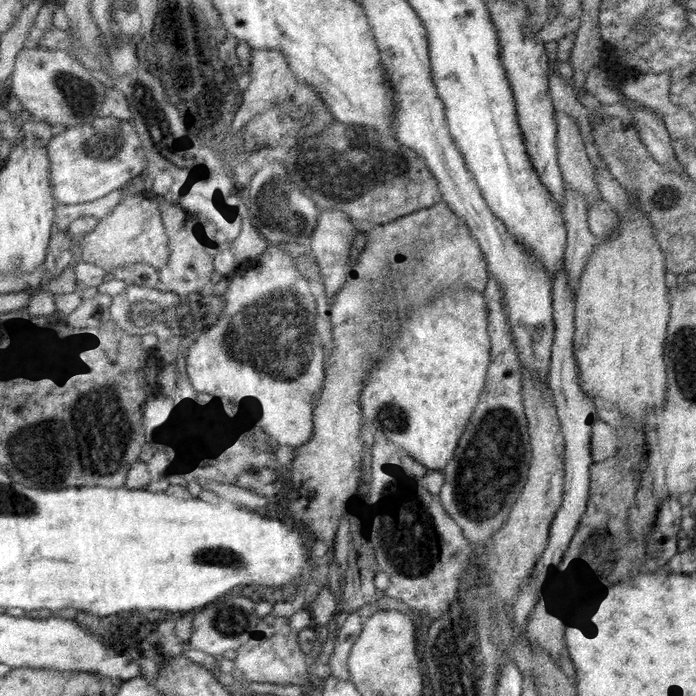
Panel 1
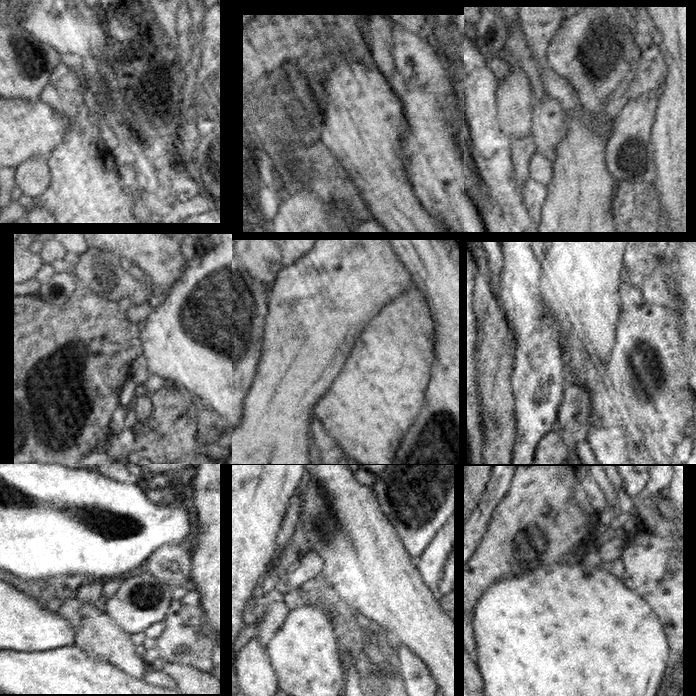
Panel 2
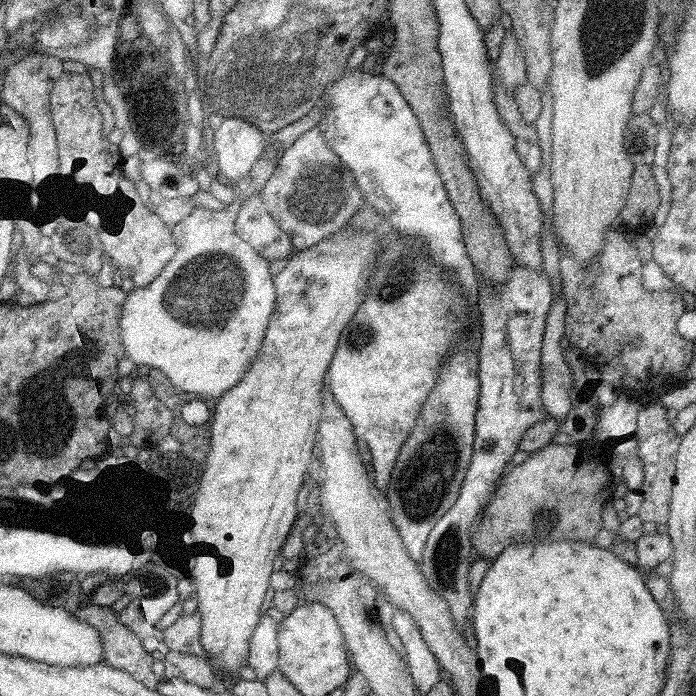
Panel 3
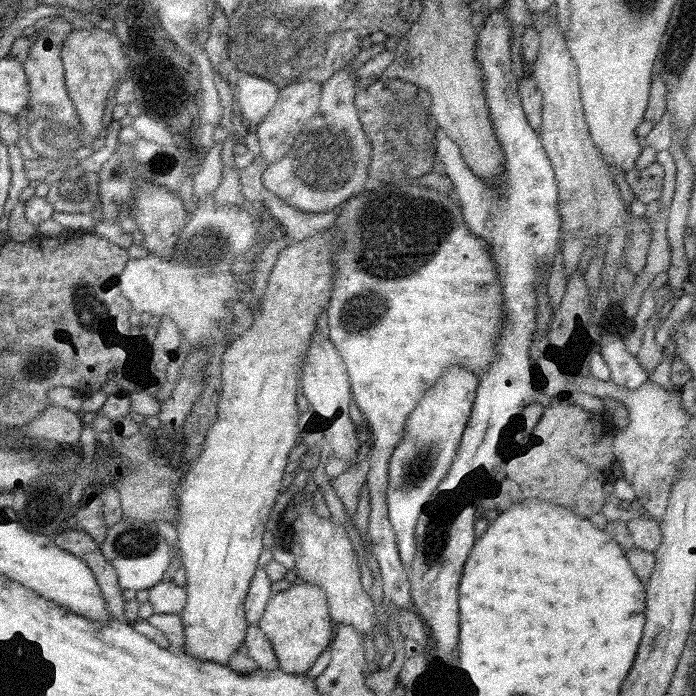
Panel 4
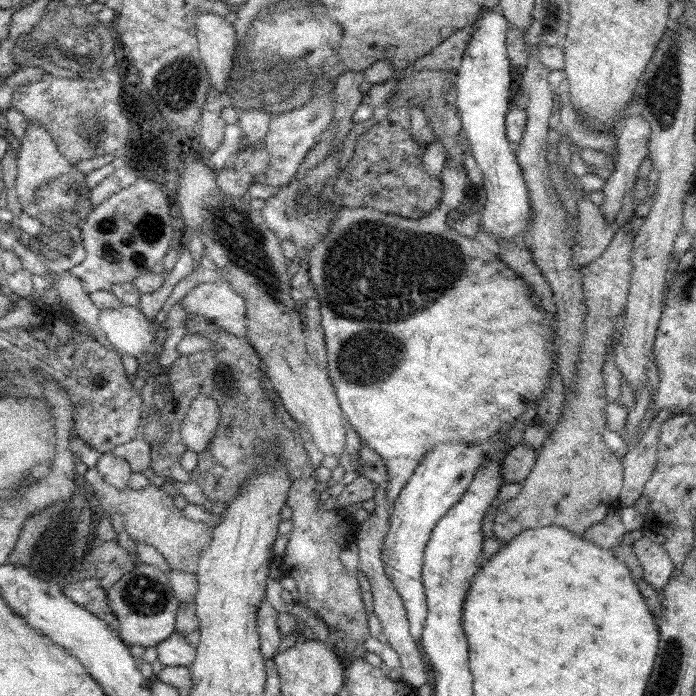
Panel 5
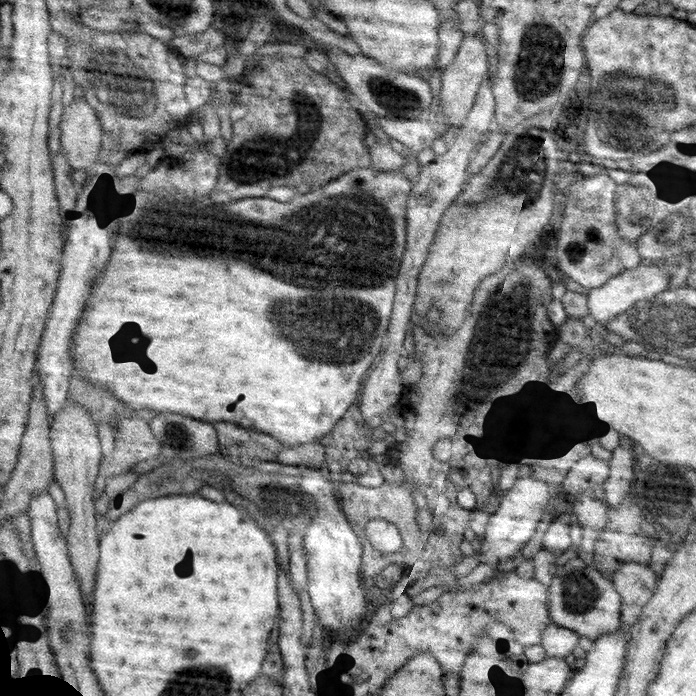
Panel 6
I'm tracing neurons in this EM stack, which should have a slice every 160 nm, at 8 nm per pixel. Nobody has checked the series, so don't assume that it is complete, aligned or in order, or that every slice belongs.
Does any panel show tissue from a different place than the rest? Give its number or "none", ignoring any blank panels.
none

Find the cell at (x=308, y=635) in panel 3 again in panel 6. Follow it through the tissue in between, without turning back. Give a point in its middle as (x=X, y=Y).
(x=417, y=692)

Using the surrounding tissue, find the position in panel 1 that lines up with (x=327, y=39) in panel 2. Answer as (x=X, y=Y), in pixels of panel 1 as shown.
(x=349, y=40)

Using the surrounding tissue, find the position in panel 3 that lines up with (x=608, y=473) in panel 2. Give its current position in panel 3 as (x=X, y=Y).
(x=617, y=460)

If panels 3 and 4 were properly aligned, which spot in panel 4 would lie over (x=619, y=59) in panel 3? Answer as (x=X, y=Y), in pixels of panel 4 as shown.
(x=636, y=43)

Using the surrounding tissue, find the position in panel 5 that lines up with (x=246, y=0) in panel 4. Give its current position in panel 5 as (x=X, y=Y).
(x=231, y=47)

